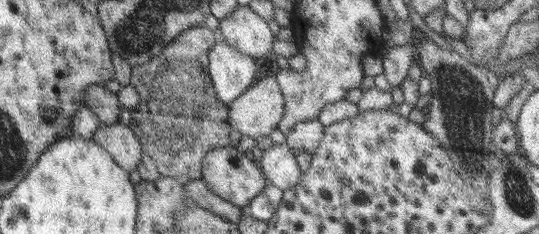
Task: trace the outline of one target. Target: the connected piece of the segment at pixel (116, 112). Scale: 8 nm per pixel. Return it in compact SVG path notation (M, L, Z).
M101 85L86 87L86 99L83 105L88 106L98 116L100 125L115 124L124 109L118 100L118 95Z

